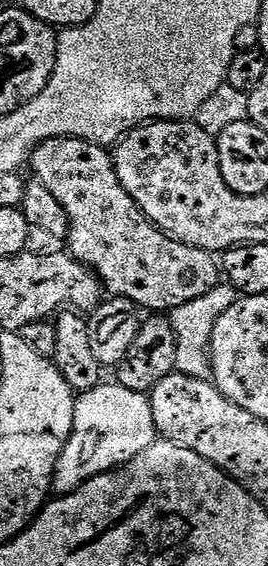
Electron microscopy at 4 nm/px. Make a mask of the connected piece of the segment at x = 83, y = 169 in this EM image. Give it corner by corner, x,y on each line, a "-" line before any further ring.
51,138
32,153
30,170
36,173
33,174
35,181
50,188
54,200
58,200
66,212
66,245
72,257
95,272
109,295
128,298
137,307
150,310
148,312
171,312
182,304
190,304
190,300
198,300
198,296
206,296
206,292
221,285
222,266
217,255
211,250
194,248
163,234
142,212
142,208
134,204
130,192
122,188
116,179
112,155
105,147
95,146
81,138

